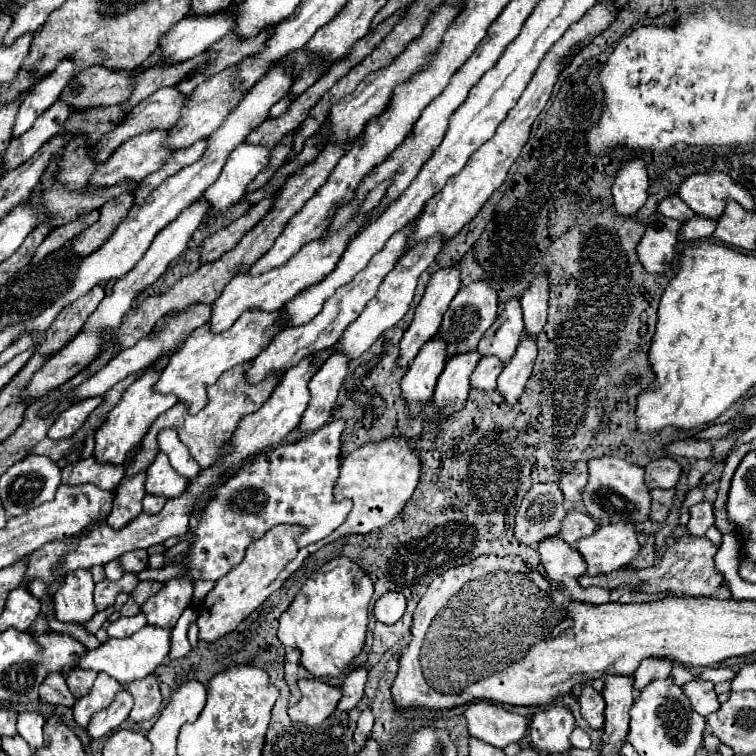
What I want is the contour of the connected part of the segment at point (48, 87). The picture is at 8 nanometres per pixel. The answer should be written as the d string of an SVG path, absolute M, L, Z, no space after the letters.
M63 61L57 65L57 69L51 75L39 79L39 83L27 93L27 97L23 97L19 105L13 125L13 137L21 137L25 131L33 127L35 119L55 103L59 91L63 91L67 79L71 79L73 73L75 73L75 65Z

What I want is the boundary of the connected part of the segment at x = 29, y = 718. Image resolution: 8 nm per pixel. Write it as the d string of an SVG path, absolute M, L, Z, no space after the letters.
M23 711L17 715L17 733L31 745L33 751L43 743L43 723L45 719L37 711Z

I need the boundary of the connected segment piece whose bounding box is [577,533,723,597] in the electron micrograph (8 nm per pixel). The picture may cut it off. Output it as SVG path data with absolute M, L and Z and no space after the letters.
M683 535L675 545L671 545L665 555L661 557L661 561L649 569L643 571L629 571L629 569L619 569L615 571L615 575L597 575L597 577L589 577L589 575L581 575L577 579L577 583L581 587L607 587L607 589L615 589L619 585L629 585L631 589L643 591L643 593L687 593L687 595L695 595L695 597L709 597L713 595L721 585L723 585L723 575L717 573L713 557L717 553L717 545L711 543L707 537L695 537L695 535Z

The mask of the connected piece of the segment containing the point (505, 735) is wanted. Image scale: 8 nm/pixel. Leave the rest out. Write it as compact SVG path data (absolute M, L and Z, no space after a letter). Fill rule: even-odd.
M475 701L465 709L469 735L505 749L509 743L519 743L527 729L527 719L489 701Z

